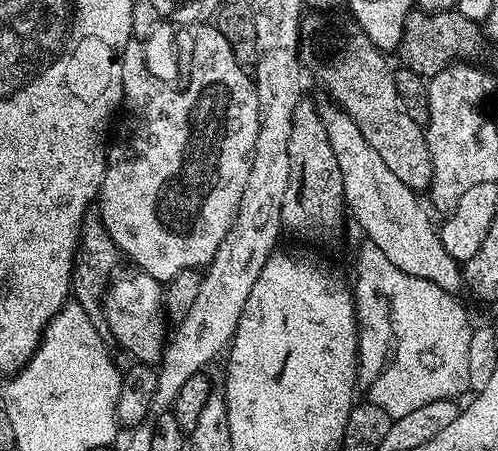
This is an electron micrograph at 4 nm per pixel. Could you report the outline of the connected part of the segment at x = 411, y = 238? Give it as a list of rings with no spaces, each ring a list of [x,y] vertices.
[[[334,108],[330,113],[324,115],[323,124],[326,127],[326,134],[330,139],[330,148],[334,151],[335,160],[338,161],[339,172],[342,173],[343,194],[345,207],[349,215],[353,216],[361,230],[365,233],[367,241],[377,245],[385,253],[388,261],[396,268],[400,268],[407,275],[418,279],[428,279],[438,288],[442,288],[450,294],[459,295],[463,289],[463,269],[456,261],[456,258],[446,252],[445,245],[440,240],[439,231],[435,223],[430,218],[431,213],[420,204],[419,195],[402,180],[391,172],[382,156],[370,147],[362,132],[358,131],[358,126],[354,120],[344,111]]]

